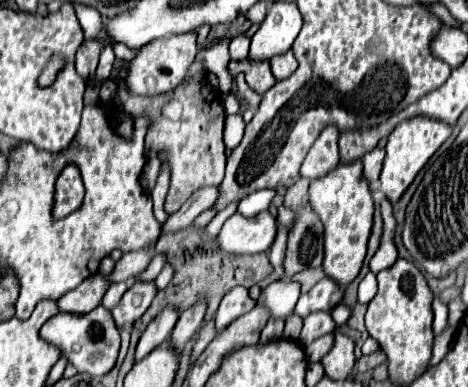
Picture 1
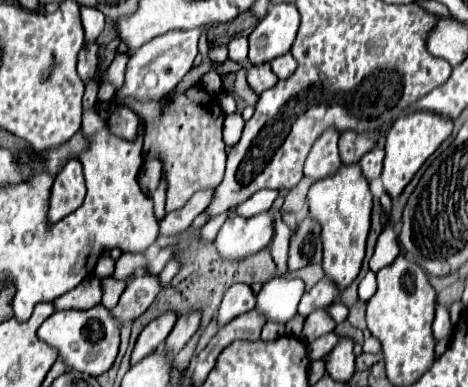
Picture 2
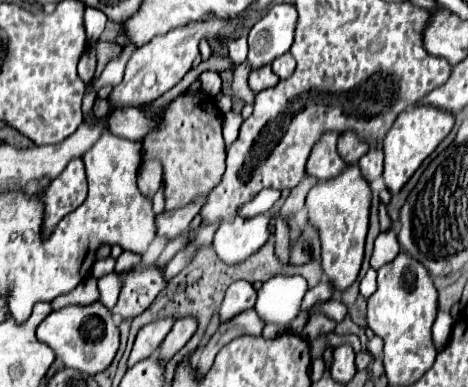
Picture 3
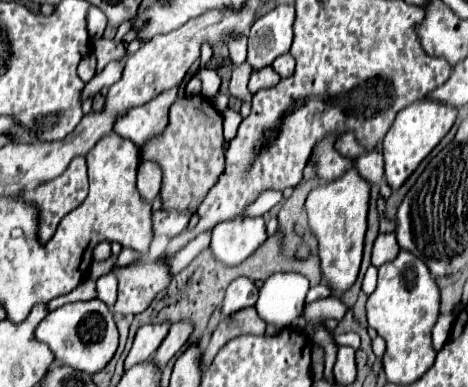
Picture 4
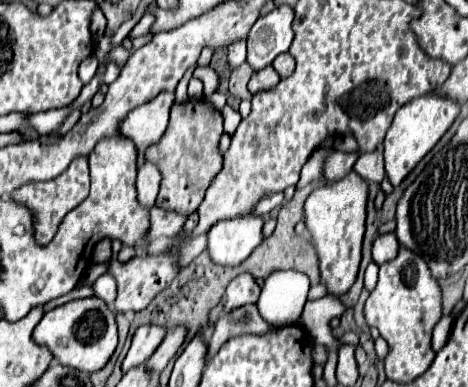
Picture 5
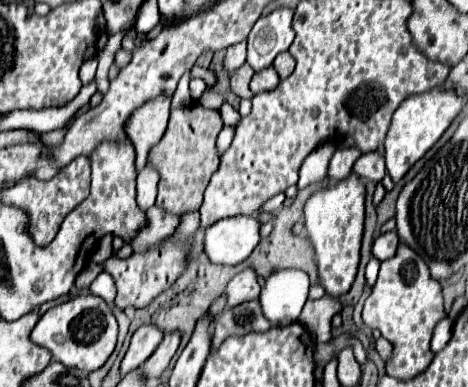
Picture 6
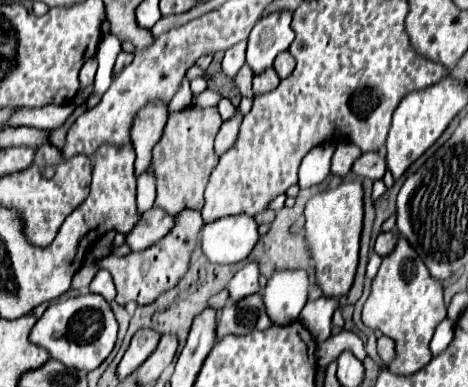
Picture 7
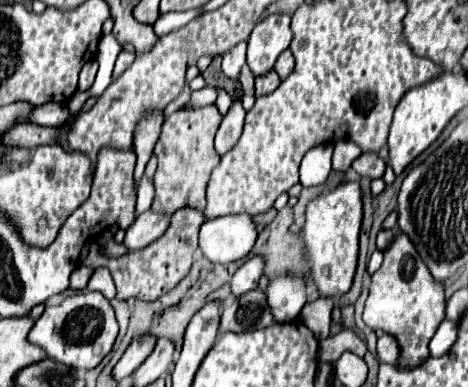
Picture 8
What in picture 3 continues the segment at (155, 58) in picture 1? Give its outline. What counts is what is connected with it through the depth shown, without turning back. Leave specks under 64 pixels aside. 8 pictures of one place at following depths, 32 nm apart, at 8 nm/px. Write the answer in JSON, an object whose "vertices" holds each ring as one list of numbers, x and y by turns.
{"vertices":[[210,18,206,22,196,22,184,28,176,28,168,34,156,36,152,38,148,44,140,46,132,58,126,64,126,74,124,74,124,82,114,86,112,94,110,94,110,104,114,108,124,108,124,106,138,106,138,104,146,104,146,102,154,102,158,96,162,96,164,92,168,92,170,88,174,88,184,74,192,68,192,62,196,60,196,56,200,54,198,50,198,42,202,38,208,40,216,40,220,34,220,28,230,24,232,20,218,20,218,18]]}

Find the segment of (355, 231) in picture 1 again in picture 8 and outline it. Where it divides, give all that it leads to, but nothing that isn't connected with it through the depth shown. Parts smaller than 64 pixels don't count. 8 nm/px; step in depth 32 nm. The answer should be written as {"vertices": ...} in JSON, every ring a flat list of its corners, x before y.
{"vertices":[[344,182,328,194,320,194,306,206,304,242,306,256,312,266,314,282,320,296,340,298,352,286,352,278,358,262,358,236,362,224,362,190,360,182]]}

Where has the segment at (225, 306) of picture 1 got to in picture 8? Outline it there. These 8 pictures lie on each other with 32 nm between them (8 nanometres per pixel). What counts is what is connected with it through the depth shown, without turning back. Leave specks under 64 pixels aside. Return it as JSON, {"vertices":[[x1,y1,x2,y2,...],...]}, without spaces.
{"vertices":[[260,256,248,258,242,264,242,268,238,268,238,272,230,280,232,296,242,296,246,292,256,290,258,288,258,280,262,276,262,268,264,268,264,260]]}

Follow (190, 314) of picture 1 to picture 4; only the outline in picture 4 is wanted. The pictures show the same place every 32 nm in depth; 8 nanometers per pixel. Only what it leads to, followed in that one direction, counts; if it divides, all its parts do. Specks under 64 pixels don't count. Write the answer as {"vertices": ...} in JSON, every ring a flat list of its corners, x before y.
{"vertices":[[188,320,172,324,168,336,164,338,164,342,160,344,160,348,154,354,154,364,158,364,158,368,162,370,166,366,166,362,188,342,190,334,192,334,192,324,188,324]]}

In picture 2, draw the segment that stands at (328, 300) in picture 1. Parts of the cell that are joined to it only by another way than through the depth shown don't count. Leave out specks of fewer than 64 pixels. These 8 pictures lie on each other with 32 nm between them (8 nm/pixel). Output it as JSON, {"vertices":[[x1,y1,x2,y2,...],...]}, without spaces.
{"vertices":[[322,278,312,290,308,290,302,296,302,300,298,304,298,314,308,316,310,312,314,312,318,308,328,308,338,298,340,298,340,290,336,288,336,284,328,278]]}

